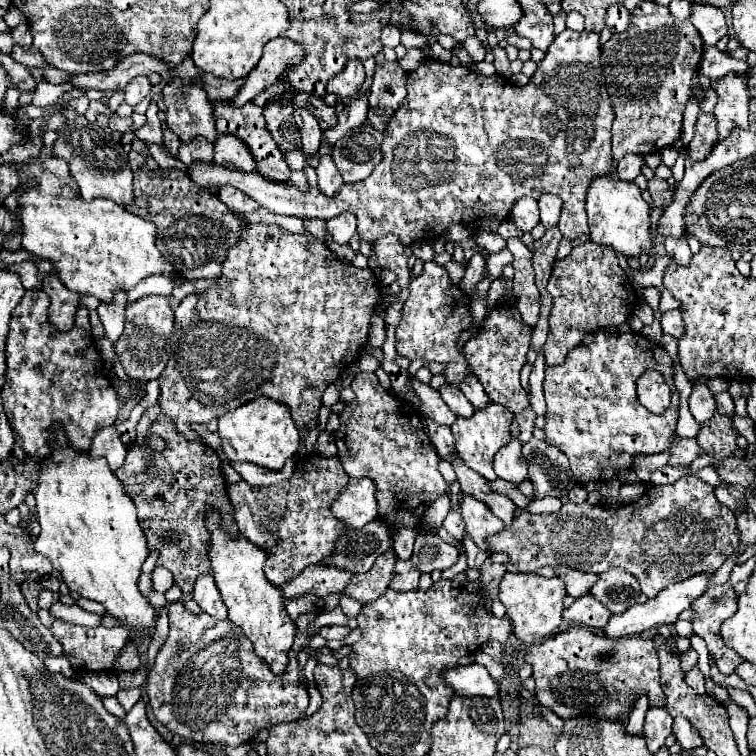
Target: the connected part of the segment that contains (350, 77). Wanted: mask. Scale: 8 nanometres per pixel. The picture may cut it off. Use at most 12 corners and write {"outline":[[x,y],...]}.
{"outline":[[353,58],[327,82],[327,92],[349,98],[365,80],[363,62]]}

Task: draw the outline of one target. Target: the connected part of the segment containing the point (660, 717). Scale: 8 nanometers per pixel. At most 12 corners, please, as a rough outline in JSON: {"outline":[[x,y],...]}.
{"outline":[[665,708],[647,712],[643,736],[655,754],[671,734]]}

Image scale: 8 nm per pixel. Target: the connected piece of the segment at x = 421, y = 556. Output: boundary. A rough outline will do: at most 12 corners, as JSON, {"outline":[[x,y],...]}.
{"outline":[[421,531],[411,560],[421,572],[453,566],[455,547]]}

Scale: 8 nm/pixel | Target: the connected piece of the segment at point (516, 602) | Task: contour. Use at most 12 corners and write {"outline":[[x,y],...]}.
{"outline":[[505,572],[499,600],[519,640],[563,622],[561,578]]}

